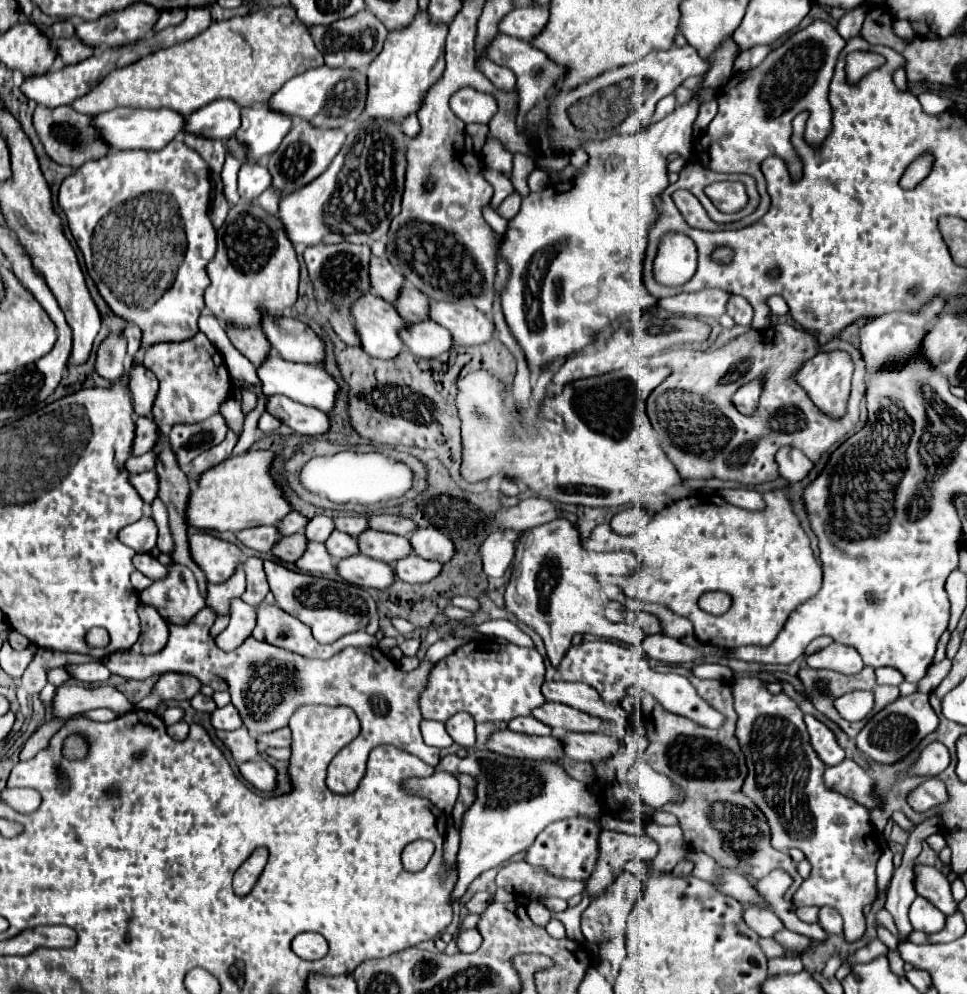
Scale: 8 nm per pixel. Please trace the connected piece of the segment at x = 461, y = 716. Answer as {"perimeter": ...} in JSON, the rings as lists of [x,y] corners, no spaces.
{"perimeter":[[[465,711],[455,713],[447,721],[447,731],[453,737],[453,741],[459,743],[461,747],[473,747],[475,745],[475,721]]]}

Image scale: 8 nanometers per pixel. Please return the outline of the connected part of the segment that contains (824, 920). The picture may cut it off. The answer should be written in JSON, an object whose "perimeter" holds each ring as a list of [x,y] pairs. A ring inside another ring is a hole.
{"perimeter":[[[821,907],[819,909],[819,923],[831,935],[843,933],[843,919],[841,919],[839,911],[833,911],[833,907]]]}

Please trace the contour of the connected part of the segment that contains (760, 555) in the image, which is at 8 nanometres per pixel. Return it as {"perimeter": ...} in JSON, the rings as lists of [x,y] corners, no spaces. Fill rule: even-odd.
{"perimeter":[[[779,487],[765,493],[763,497],[767,503],[765,511],[745,511],[729,505],[719,495],[697,493],[659,511],[649,521],[649,525],[635,535],[615,535],[609,525],[599,525],[595,527],[591,539],[585,541],[585,547],[591,551],[629,549],[631,553],[635,553],[639,559],[639,570],[627,577],[615,576],[611,581],[633,599],[663,603],[677,615],[687,617],[695,625],[695,637],[701,643],[725,649],[735,649],[741,645],[769,645],[783,629],[791,611],[817,595],[817,591],[821,589],[821,565],[817,563],[811,541],[793,511],[789,489]],[[705,591],[729,593],[733,597],[731,609],[721,617],[699,611],[697,599]]]}

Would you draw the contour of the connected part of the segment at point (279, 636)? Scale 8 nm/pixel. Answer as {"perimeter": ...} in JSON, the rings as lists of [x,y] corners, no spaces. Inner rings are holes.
{"perimeter":[[[259,605],[259,609],[257,609],[257,625],[253,629],[253,637],[259,639],[259,641],[267,641],[267,643],[271,643],[275,647],[283,647],[287,651],[293,651],[297,655],[311,657],[311,659],[329,659],[331,655],[339,653],[339,651],[348,646],[375,647],[377,645],[376,637],[362,630],[347,634],[334,643],[331,643],[331,645],[321,645],[321,643],[317,643],[313,639],[311,629],[305,623],[301,623],[299,619],[283,613],[283,609],[279,609],[277,605]]]}

